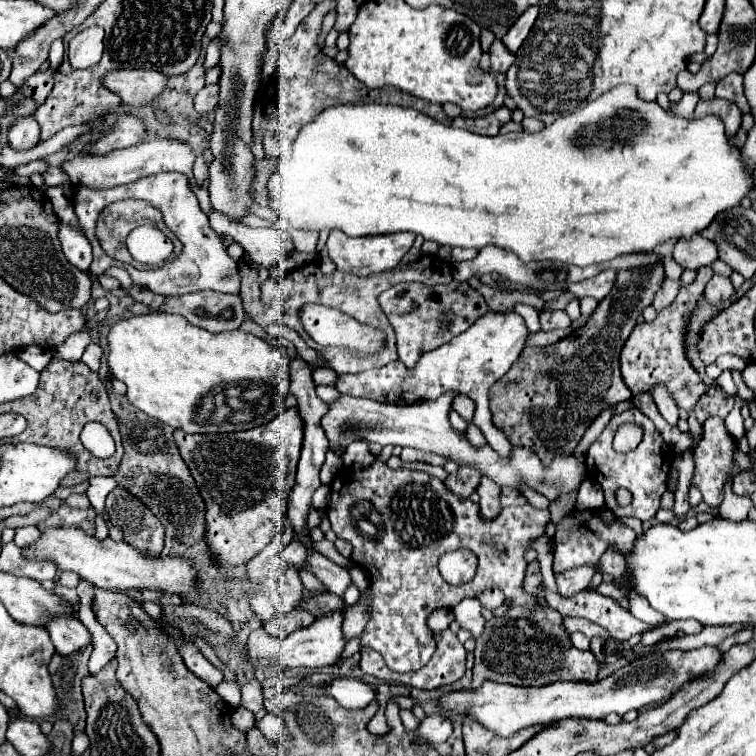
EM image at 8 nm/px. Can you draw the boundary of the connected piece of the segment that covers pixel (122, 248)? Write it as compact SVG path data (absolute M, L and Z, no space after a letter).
M116 201L110 207L106 207L106 211L102 211L100 219L98 219L98 227L96 227L96 235L102 247L108 247L108 255L122 261L122 263L130 263L138 269L144 269L140 263L136 263L124 241L128 233L134 227L140 225L154 225L158 229L166 229L166 223L162 219L162 213L154 207L150 207L150 203L142 203L142 201Z

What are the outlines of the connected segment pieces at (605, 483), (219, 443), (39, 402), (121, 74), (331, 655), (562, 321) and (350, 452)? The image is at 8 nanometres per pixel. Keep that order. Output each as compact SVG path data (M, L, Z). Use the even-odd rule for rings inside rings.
M632 407L628 411L622 411L618 415L612 417L612 421L606 425L604 433L598 437L598 441L588 449L586 453L586 469L588 475L604 489L604 497L606 497L606 507L616 511L616 515L622 517L636 517L640 521L652 521L656 511L660 509L660 497L664 495L664 491L668 489L668 473L670 473L670 445L662 439L660 431L654 427L654 423L638 409ZM624 423L636 423L644 429L642 441L636 449L628 451L628 453L616 453L612 447L612 439L616 435L616 431L620 429L620 425ZM618 487L624 487L632 493L632 503L628 507L618 507L614 493Z
M290 407L270 423L250 431L188 435L176 429L174 439L206 501L206 521L210 523L206 539L210 539L214 555L218 555L224 567L250 561L274 535L282 533L286 495L280 493L280 483L294 485L304 439L304 421L298 407Z
M54 357L50 361L50 365L42 371L38 389L28 397L12 401L12 409L14 409L14 413L24 415L28 421L28 429L22 433L24 443L68 449L76 455L76 459L78 459L76 471L70 473L70 477L66 477L62 481L62 485L76 485L76 483L82 483L82 481L92 479L96 475L114 475L116 473L120 459L122 459L122 453L124 453L122 441L120 441L120 431L118 431L118 425L114 421L114 413L110 409L110 403L108 403L106 387L100 381L98 373L92 371L86 363L82 363L82 361L72 363L72 361L64 361L64 359ZM90 421L102 423L112 433L112 437L116 441L116 453L112 457L98 459L82 445L80 433L82 433L84 425Z
M122 69L110 71L102 77L102 83L120 95L120 99L132 107L150 103L166 85L166 75L146 69Z
M326 613L316 619L310 627L298 629L290 633L286 639L270 637L264 629L256 629L250 633L246 643L246 657L254 667L280 667L280 669L318 669L338 663L342 657L346 639L342 633L344 615L342 613Z
M540 311L540 325L542 331L554 331L554 329L566 329L570 327L570 317L566 311Z
M360 439L360 441L354 441L346 447L346 453L344 453L344 465L348 467L368 467L370 463L376 461L376 457L370 453L368 449L368 441L366 439Z

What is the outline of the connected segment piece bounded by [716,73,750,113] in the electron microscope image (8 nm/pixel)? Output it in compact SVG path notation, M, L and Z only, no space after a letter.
M730 73L724 79L720 79L718 85L716 85L716 97L730 99L730 101L738 103L740 109L742 109L742 113L750 111L748 101L744 97L744 87L742 87L742 75L740 73Z

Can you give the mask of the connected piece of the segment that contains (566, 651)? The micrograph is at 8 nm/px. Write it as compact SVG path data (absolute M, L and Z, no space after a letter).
M514 607L504 617L494 617L486 621L484 633L476 639L476 663L472 687L478 687L482 679L494 679L502 683L534 685L534 683L554 683L558 679L596 679L599 664L592 651L578 651L570 647L568 633L562 627L562 615L550 607L538 607L536 611Z

